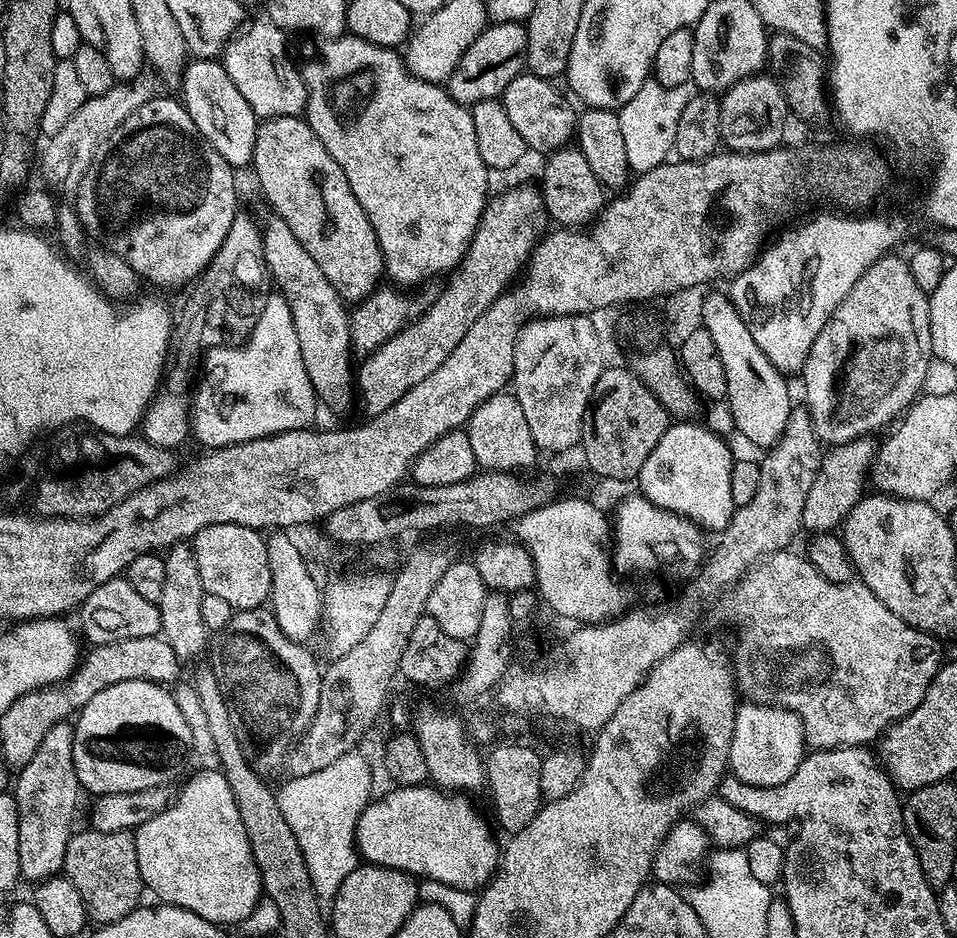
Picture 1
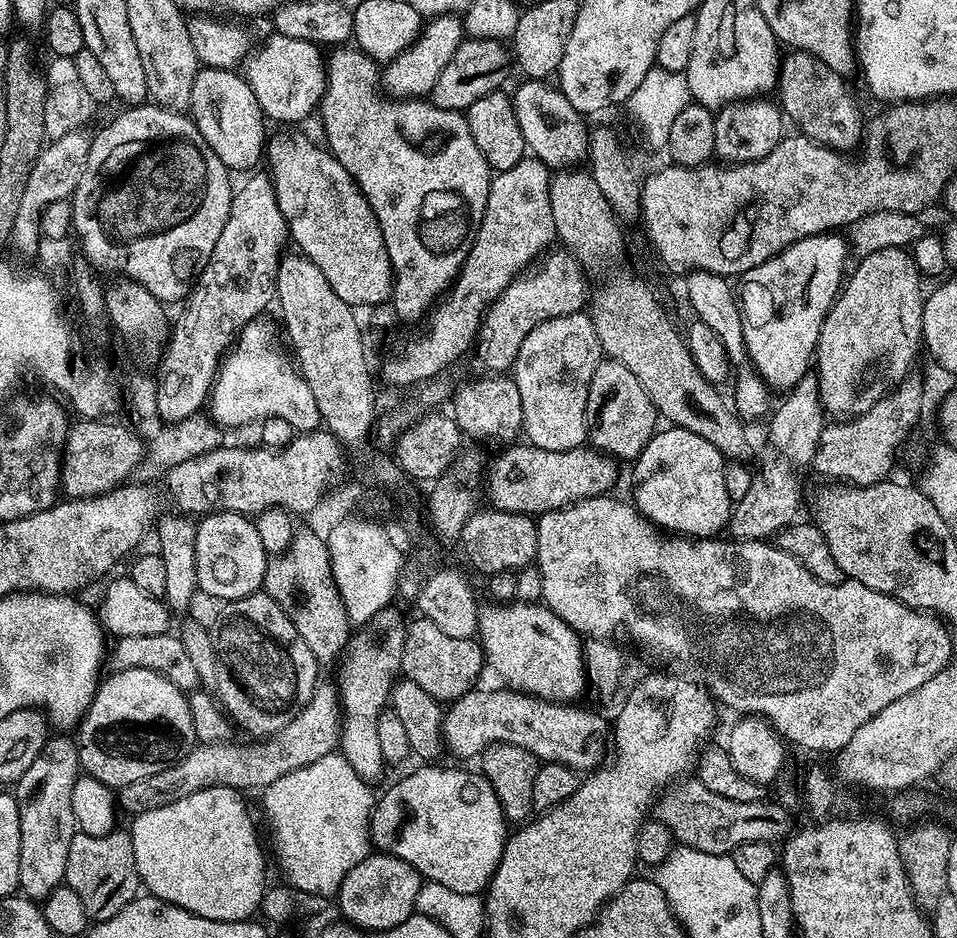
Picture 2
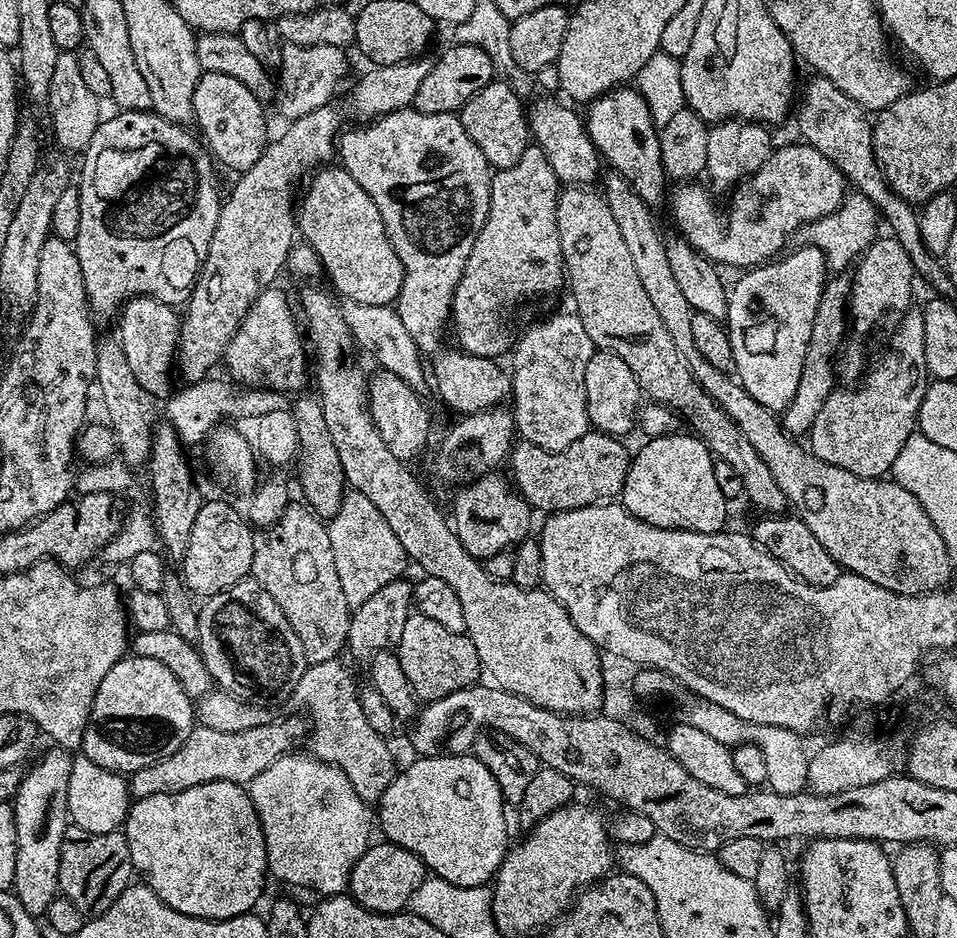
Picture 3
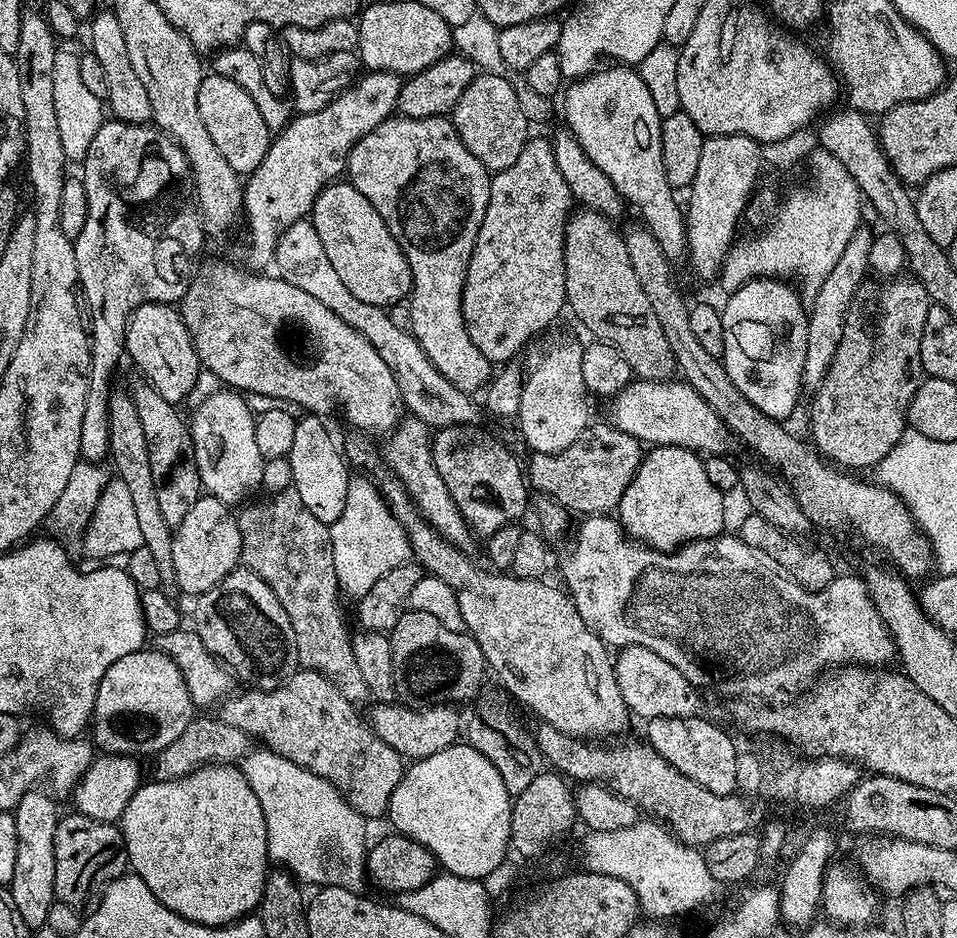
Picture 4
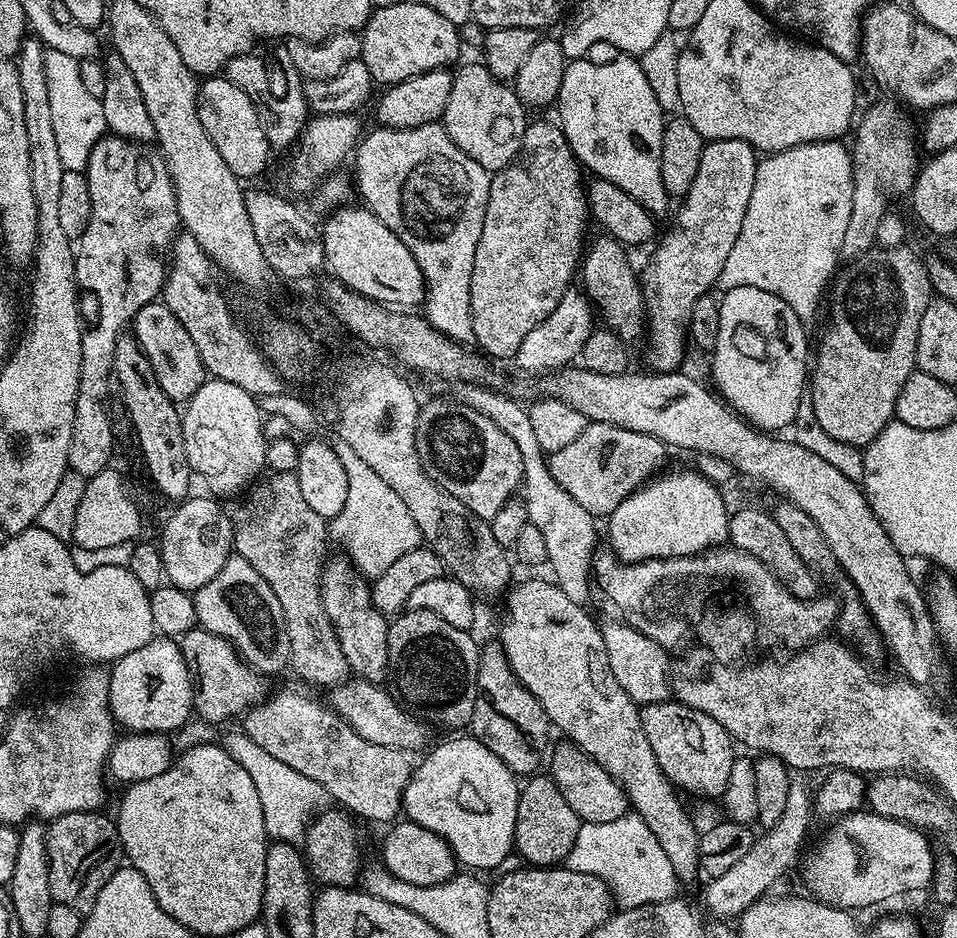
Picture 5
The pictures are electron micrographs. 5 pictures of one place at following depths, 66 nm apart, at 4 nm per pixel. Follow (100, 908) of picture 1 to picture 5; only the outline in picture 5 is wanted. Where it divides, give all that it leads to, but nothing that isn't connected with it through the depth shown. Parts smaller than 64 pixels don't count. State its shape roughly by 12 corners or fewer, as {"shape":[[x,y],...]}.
{"shape":[[57,816],[44,838],[52,899],[82,914],[122,864],[116,821]]}

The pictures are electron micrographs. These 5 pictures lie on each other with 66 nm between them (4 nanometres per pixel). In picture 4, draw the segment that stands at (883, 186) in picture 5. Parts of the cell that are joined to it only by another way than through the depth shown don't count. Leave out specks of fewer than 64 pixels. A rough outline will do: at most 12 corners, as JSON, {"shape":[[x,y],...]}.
{"shape":[[857,228],[810,301],[803,387],[820,387],[869,275]]}

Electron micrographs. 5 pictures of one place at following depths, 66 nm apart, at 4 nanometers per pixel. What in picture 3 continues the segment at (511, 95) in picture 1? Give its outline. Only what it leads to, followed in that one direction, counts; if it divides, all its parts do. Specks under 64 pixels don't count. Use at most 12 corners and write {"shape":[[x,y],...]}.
{"shape":[[560,98],[527,109],[535,147],[564,186],[595,185],[600,151]]}

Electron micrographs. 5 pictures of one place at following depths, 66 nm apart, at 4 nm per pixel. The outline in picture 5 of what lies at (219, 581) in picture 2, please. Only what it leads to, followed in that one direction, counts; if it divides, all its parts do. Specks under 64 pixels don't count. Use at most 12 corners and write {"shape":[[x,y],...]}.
{"shape":[[189,495],[160,532],[167,583],[195,594],[233,555],[219,499]]}

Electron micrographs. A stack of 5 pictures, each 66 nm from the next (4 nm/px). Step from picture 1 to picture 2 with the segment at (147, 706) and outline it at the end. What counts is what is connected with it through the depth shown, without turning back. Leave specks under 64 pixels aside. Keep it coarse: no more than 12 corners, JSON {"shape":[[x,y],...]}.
{"shape":[[135,668],[101,679],[80,766],[111,790],[197,743],[188,696]]}

